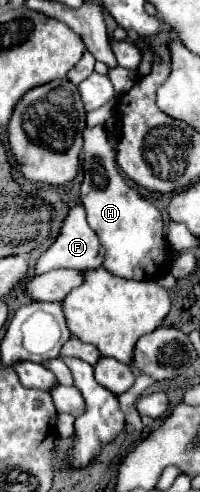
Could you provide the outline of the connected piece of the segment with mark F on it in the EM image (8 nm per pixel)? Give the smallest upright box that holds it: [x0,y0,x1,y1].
[34,204,104,274]

